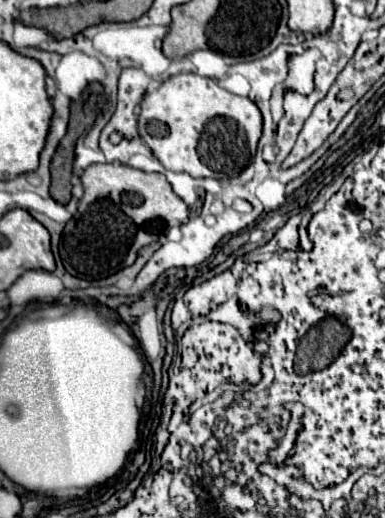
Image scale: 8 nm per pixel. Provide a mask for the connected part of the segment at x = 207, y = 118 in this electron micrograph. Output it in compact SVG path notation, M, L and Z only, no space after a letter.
M179 73L161 83L161 87L153 93L147 93L141 101L139 113L139 135L151 147L161 165L169 171L185 171L191 177L213 177L213 179L231 179L237 177L253 159L257 141L261 137L263 117L257 105L247 99L229 93L219 87L217 81L195 75L195 73Z

